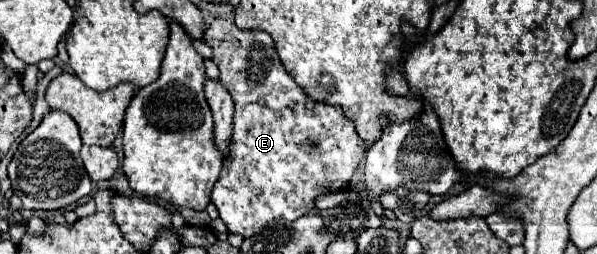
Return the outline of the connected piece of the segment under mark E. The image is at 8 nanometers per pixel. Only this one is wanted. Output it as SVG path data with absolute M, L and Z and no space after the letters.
M215 18L205 30L205 40L213 48L213 62L221 72L219 80L223 80L235 102L229 156L223 162L221 176L215 182L211 196L219 210L219 218L225 222L229 232L249 238L255 232L261 232L271 220L297 220L311 212L317 196L347 190L367 152L365 142L355 130L355 122L347 118L339 106L315 102L305 96L305 92L285 72L267 32L239 30L233 20Z

